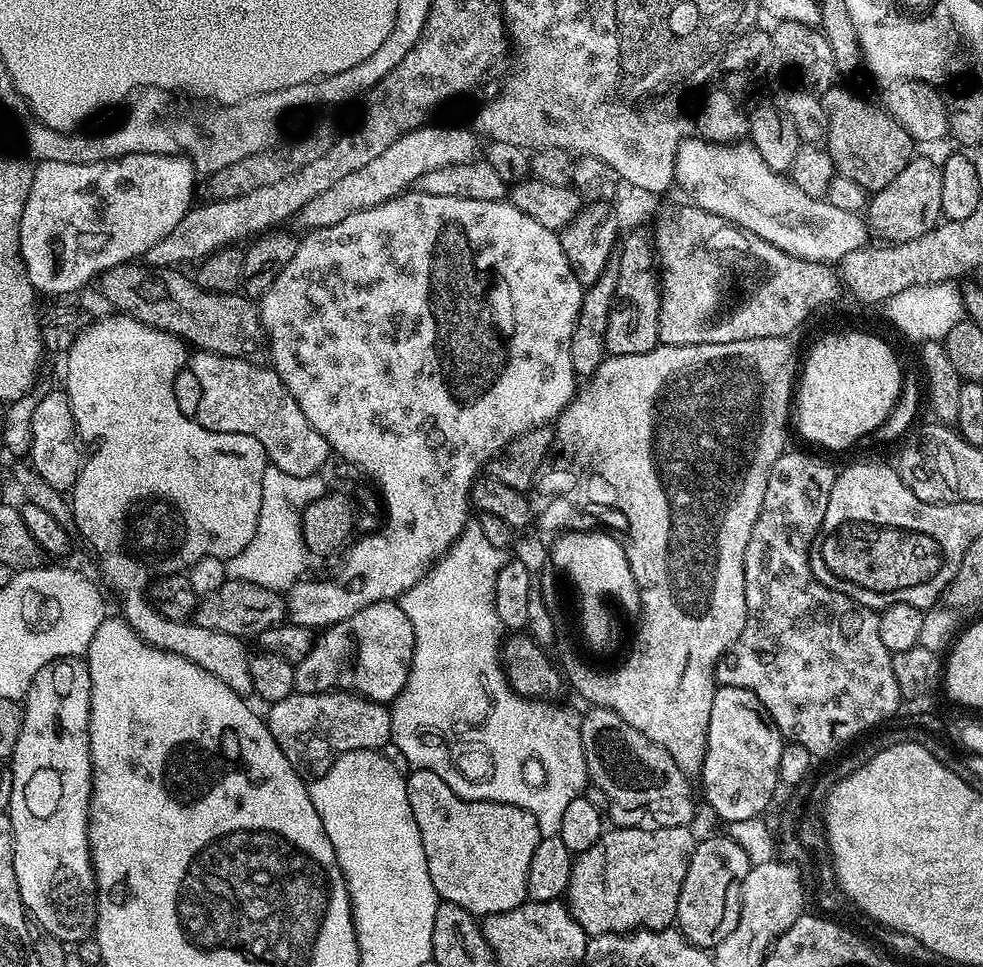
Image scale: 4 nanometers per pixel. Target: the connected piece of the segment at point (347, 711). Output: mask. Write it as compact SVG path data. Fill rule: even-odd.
M329 690L327 692L293 691L292 695L282 698L271 705L266 712L266 732L282 754L286 754L289 765L301 766L307 760L320 760L323 756L331 757L341 752L354 750L384 750L392 739L392 713L385 705L377 704L368 697L352 692Z

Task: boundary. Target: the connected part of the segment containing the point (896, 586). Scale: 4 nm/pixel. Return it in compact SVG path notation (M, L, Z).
M840 520L832 527L824 526L815 538L810 555L818 582L870 609L875 609L876 604L880 604L881 609L892 604L931 609L958 574L958 568L948 568L948 548L944 548L940 536L932 536L932 532L924 532L924 528L912 528L912 524L884 524L884 520Z

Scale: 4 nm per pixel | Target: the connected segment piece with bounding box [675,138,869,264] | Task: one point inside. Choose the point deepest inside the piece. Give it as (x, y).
(731, 180)

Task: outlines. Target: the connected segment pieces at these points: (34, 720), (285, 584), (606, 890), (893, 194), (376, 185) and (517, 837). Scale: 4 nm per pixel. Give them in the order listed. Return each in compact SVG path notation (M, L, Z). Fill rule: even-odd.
M80 658L55 660L38 674L34 674L34 682L22 701L24 717L22 718L22 734L18 734L18 746L14 746L10 757L12 770L12 789L10 802L6 809L8 821L12 823L12 849L14 850L14 878L18 878L18 894L24 903L24 911L41 929L41 933L54 937L68 946L75 946L80 940L93 935L96 926L96 875L92 869L92 852L88 848L88 805L92 803L92 759L90 758L90 670L87 663Z
M301 503L260 504L264 507L264 536L257 536L242 554L226 561L229 577L254 586L287 590L305 575L310 553L304 544L304 506Z
M613 827L611 831L605 831L600 840L573 859L566 892L588 896L588 900L580 900L577 905L578 913L615 928L624 924L625 932L631 932L628 924L635 924L638 930L669 927L676 919L676 908L685 891L686 870L698 843L693 829Z
M913 158L881 192L871 197L866 208L869 221L876 220L876 224L884 232L889 232L900 242L916 240L924 236L942 220L942 178L941 169L931 164L928 160ZM872 219L872 220L871 220Z
M421 126L413 128L405 136L400 136L361 170L346 174L329 190L315 195L296 215L296 222L305 231L322 229L342 222L350 214L360 210L372 209L386 201L397 199L409 191L427 172L442 170L455 164L470 164L477 159L481 141L471 127L468 128L432 128Z
M417 768L411 774L413 776L409 775L407 777L410 810L414 814L416 825L420 831L422 846L426 854L426 862L430 870L430 882L434 882L434 890L436 891L437 897L441 901L462 906L477 918L514 910L515 907L527 901L529 899L527 894L527 870L530 867L530 858L534 855L535 847L538 846L541 840L540 827L534 818L534 814L530 814L513 804L503 804L502 802L494 802L493 800L463 800L461 796L454 794L454 790L450 790L450 786L446 786L446 782L442 782L442 778L438 778L438 774L434 774L425 768Z

